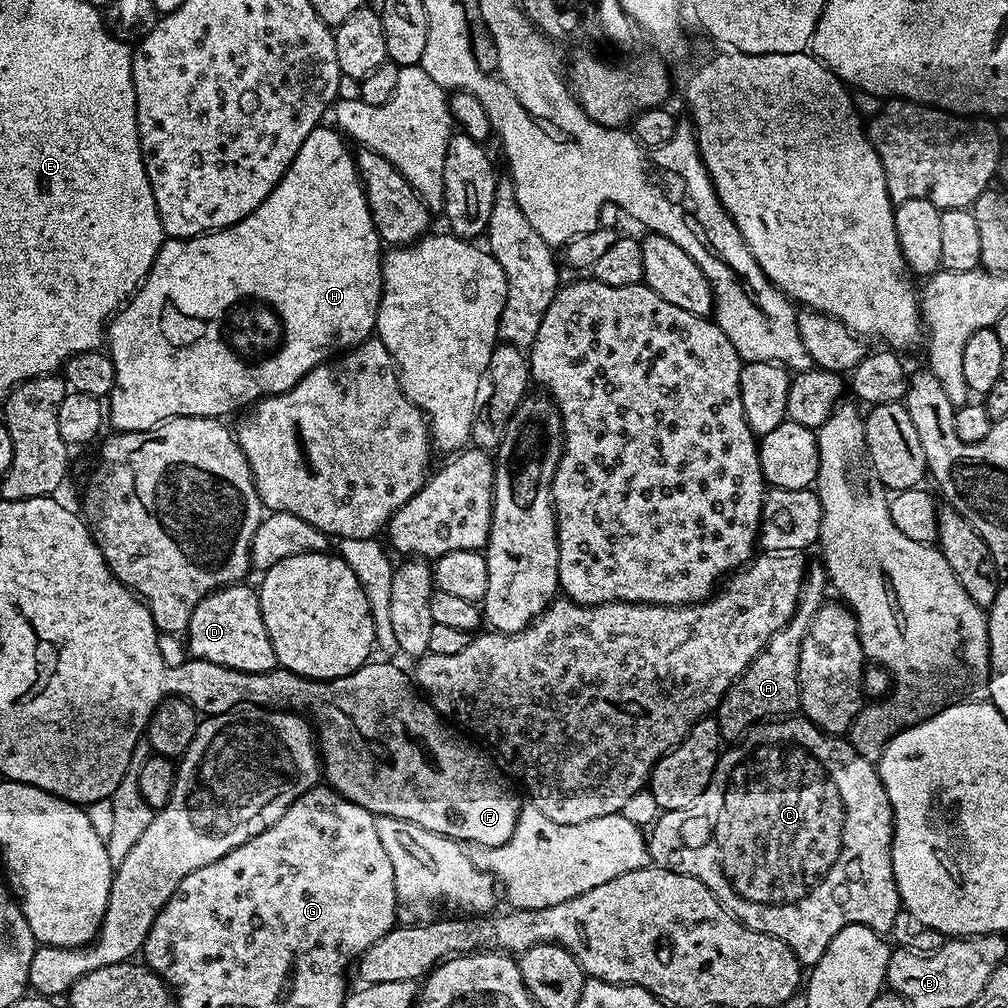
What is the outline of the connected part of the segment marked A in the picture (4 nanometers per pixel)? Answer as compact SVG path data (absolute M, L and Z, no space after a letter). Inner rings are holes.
M809 563L804 574L802 594L794 610L794 618L770 638L770 642L750 662L750 666L730 686L730 690L720 699L720 706L714 713L714 719L720 727L721 737L728 742L736 742L750 728L773 718L784 718L795 713L800 706L800 683L798 682L798 658L802 654L802 642L806 630L826 603L824 591L829 591L830 581L823 563Z

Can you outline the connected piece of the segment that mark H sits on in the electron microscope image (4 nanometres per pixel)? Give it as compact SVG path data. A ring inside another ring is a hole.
M318 126L314 130L310 130L310 134L306 134L306 142L302 142L302 146L298 150L298 154L294 158L294 162L290 162L290 166L286 170L286 174L274 186L274 190L270 190L270 194L265 200L258 205L250 214L246 214L246 218L242 218L238 222L234 222L229 228L220 228L216 232L203 232L201 236L191 236L188 240L178 240L175 238L165 239L163 246L158 250L158 254L154 258L154 262L150 266L148 276L143 284L132 293L130 299L121 307L120 311L112 317L106 328L106 351L114 362L114 370L116 371L116 387L113 388L111 396L106 400L106 416L113 424L111 427L118 432L141 432L142 430L150 430L154 426L158 426L164 420L172 420L176 416L211 416L213 418L228 418L231 412L239 413L241 410L247 409L258 400L263 400L265 396L277 396L286 390L290 390L311 368L317 368L319 364L323 364L335 357L337 354L343 353L350 348L357 348L363 344L365 340L373 335L376 326L376 315L378 314L378 306L380 305L380 295L384 292L384 283L382 282L382 241L380 235L376 232L374 222L370 218L370 206L366 202L366 194L364 187L360 185L360 176L356 172L356 162L353 153L348 153L345 137L341 135L335 127Z

